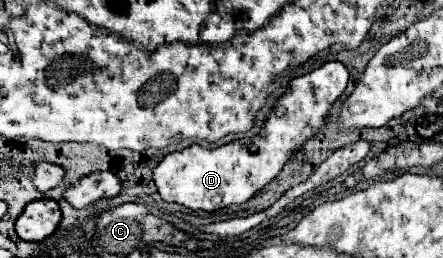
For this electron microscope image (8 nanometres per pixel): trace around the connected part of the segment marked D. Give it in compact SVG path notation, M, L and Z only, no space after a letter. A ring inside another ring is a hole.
M326 62L324 66L294 78L292 88L278 100L270 112L260 134L228 142L218 148L202 148L192 144L180 152L166 154L154 168L154 182L166 202L184 204L192 210L214 212L232 204L248 202L272 178L278 176L282 166L326 124L332 104L340 98L348 84L348 70L340 62Z

